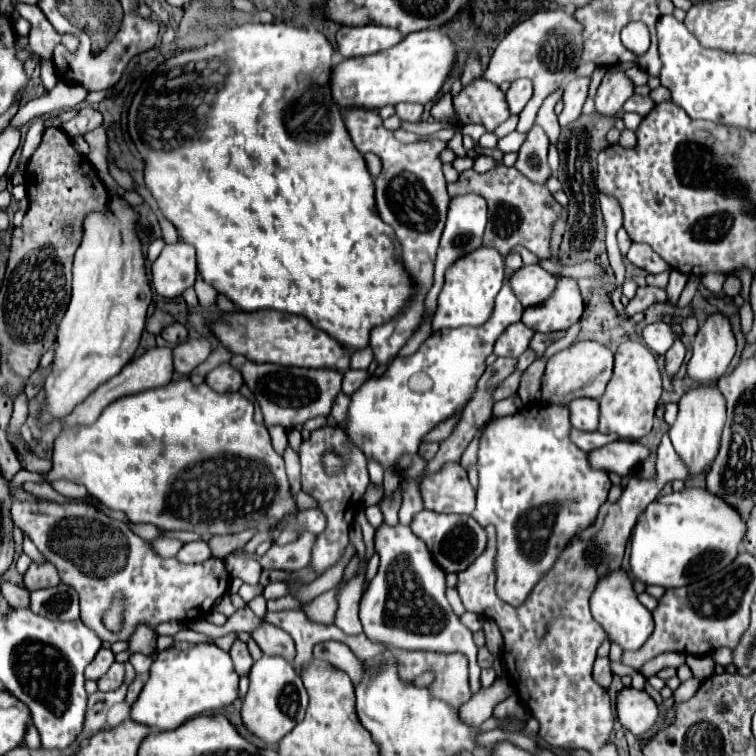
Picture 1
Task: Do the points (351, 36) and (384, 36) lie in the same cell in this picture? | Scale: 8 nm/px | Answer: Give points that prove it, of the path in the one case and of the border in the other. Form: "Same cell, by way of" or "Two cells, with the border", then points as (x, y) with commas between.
Same cell, by way of (374, 32)

